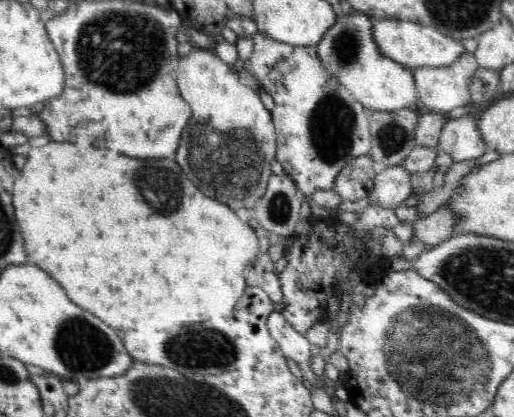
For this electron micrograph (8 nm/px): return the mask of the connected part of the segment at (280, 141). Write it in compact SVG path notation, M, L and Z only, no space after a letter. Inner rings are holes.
M260 30L251 37L238 37L236 46L243 67L257 77L259 86L273 97L275 105L270 112L277 134L275 159L281 163L283 172L293 180L297 191L303 195L310 197L318 189L334 189L335 180L344 165L356 157L367 156L372 151L368 110L349 90L341 87L339 80L325 71L318 56L318 47L291 46L271 39L269 34Z

